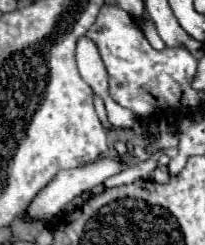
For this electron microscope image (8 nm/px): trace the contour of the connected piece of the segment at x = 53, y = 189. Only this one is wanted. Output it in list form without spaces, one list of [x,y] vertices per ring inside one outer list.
[[[101,158],[97,162],[59,172],[51,184],[47,184],[47,188],[43,188],[35,200],[31,200],[25,220],[41,220],[47,224],[69,202],[73,202],[73,198],[81,196],[81,192],[89,192],[93,186],[103,184],[105,178],[121,172],[123,168],[121,158]]]

